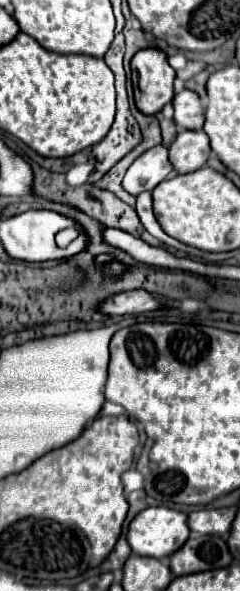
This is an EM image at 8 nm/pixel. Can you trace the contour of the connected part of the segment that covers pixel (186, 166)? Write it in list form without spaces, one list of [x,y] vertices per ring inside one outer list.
[[[183,130],[169,146],[169,160],[179,174],[199,170],[211,154],[209,136],[203,130]]]

